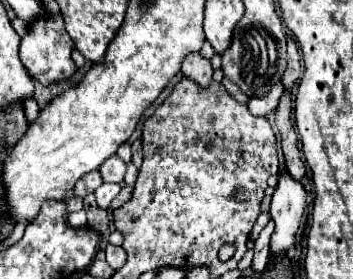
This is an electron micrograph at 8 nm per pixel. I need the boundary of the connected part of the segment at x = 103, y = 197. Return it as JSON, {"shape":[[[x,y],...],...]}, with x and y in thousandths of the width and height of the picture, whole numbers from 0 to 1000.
{"shape":[[[286,659],[275,681],[269,681],[269,703],[275,703],[275,731],[280,746],[309,746],[314,717],[337,695],[343,667],[337,659]]]}

